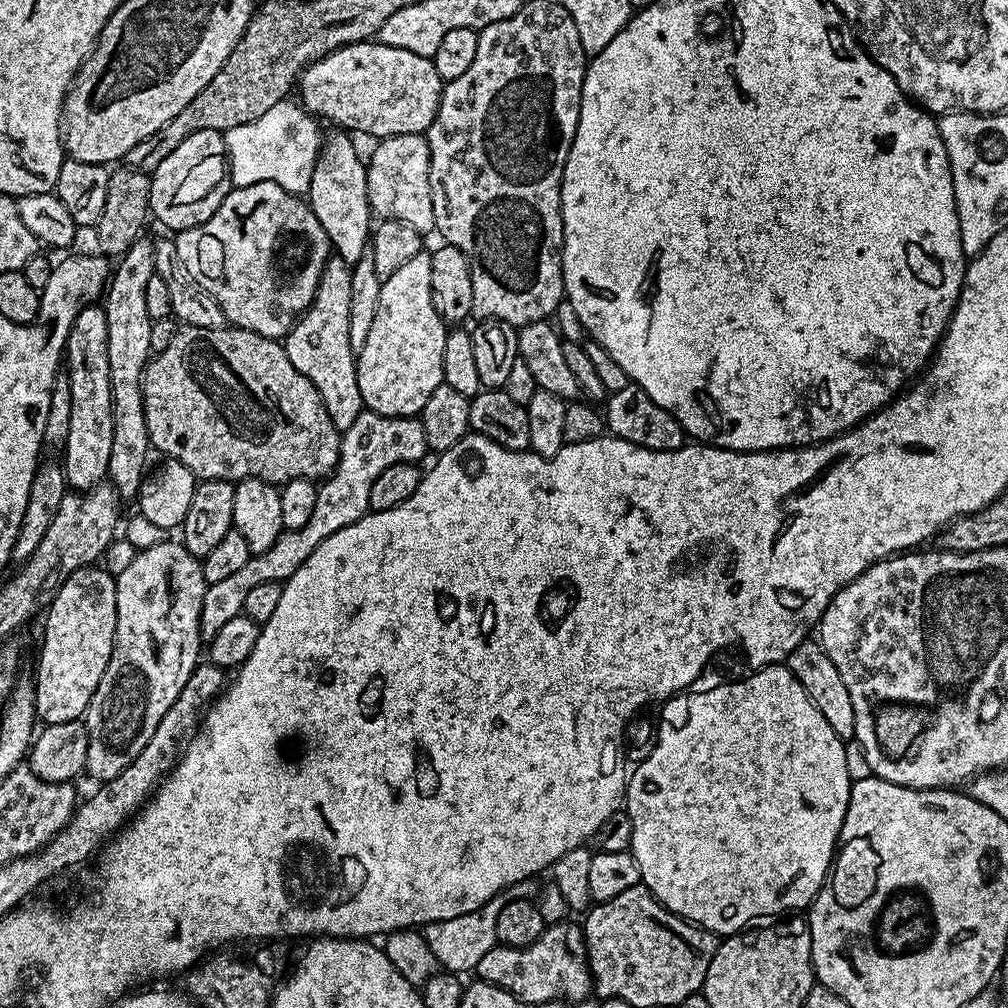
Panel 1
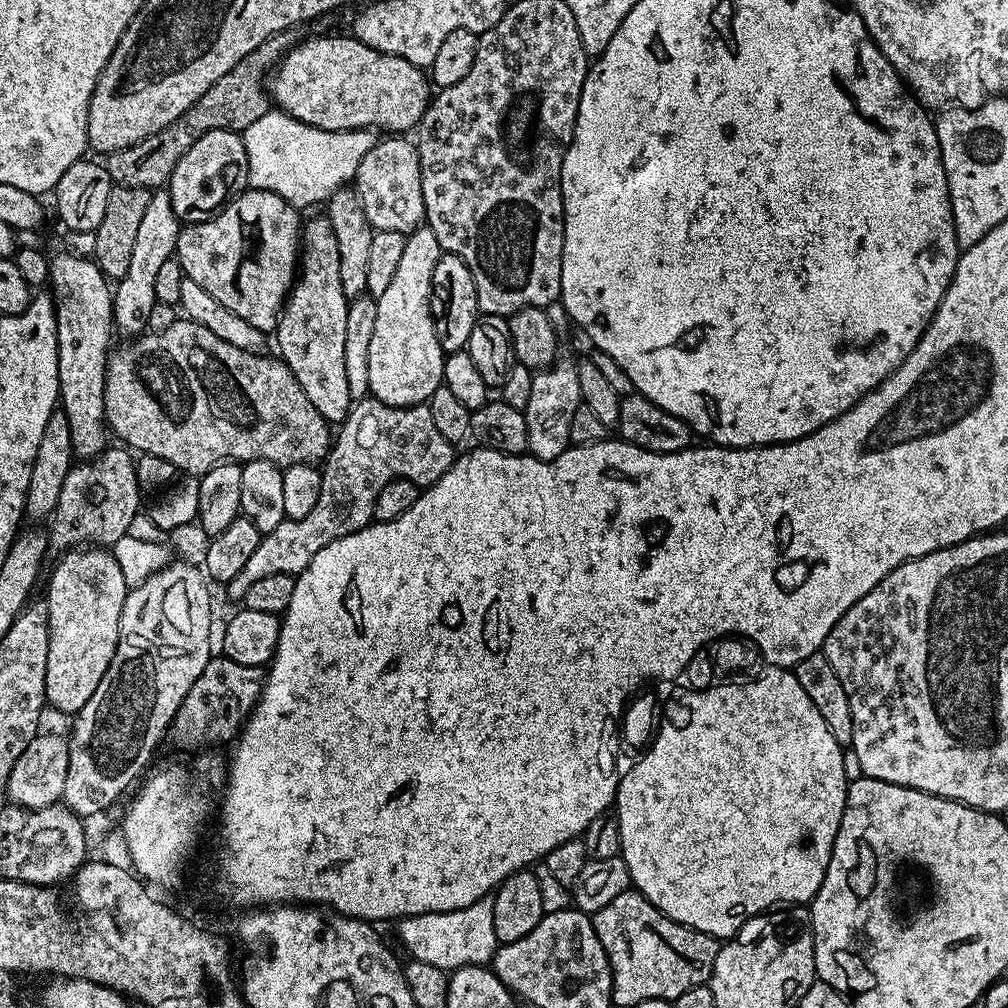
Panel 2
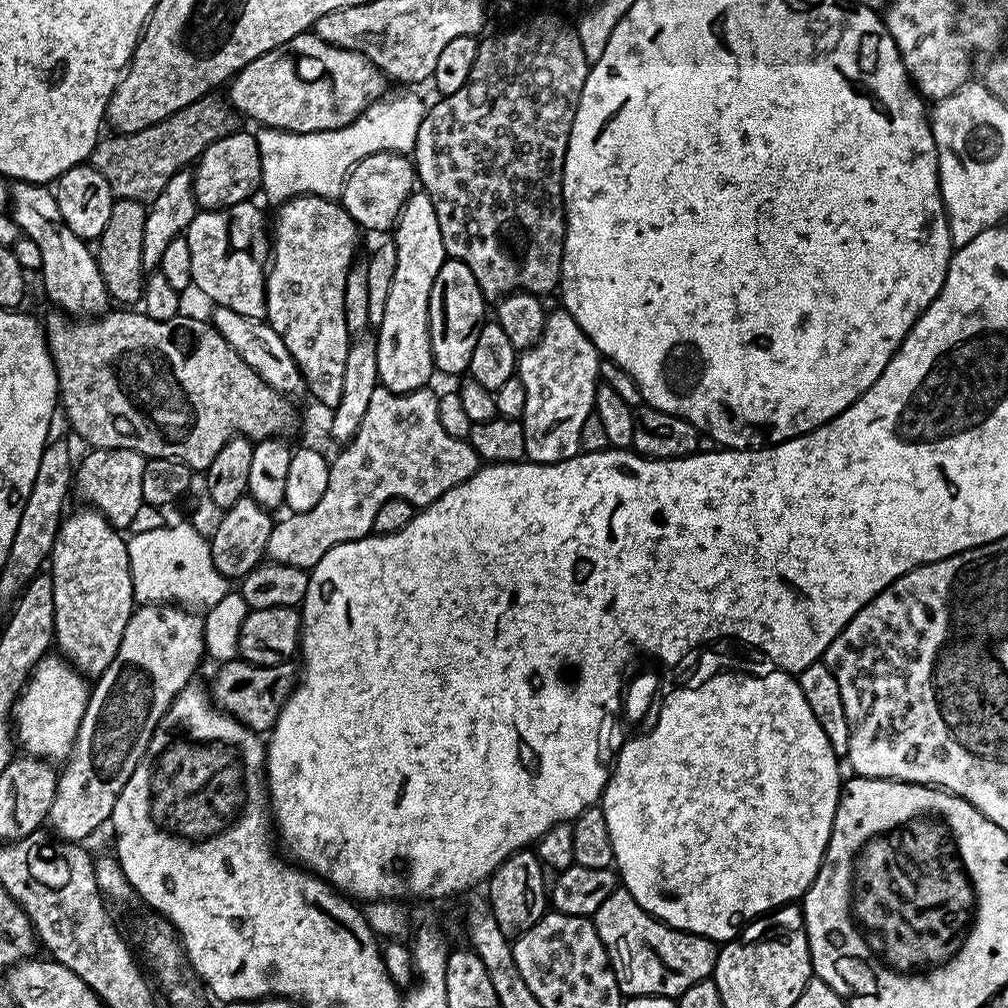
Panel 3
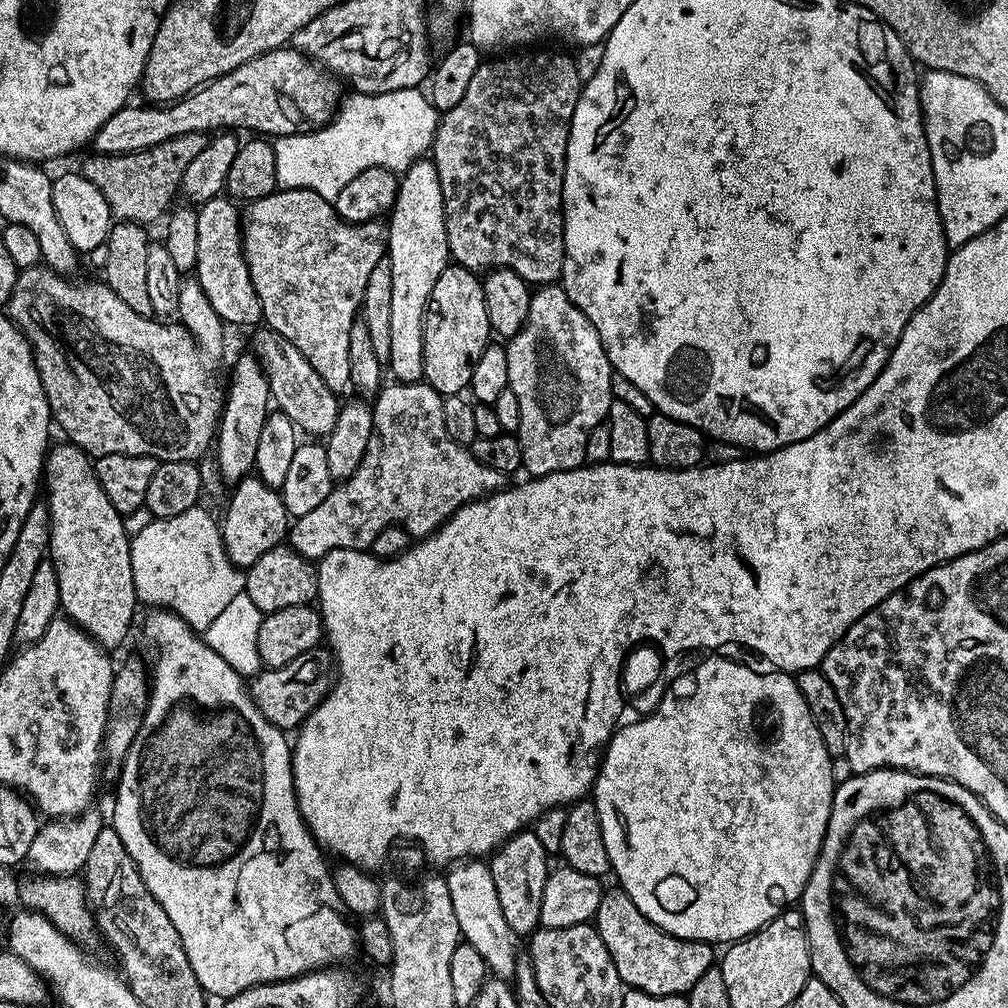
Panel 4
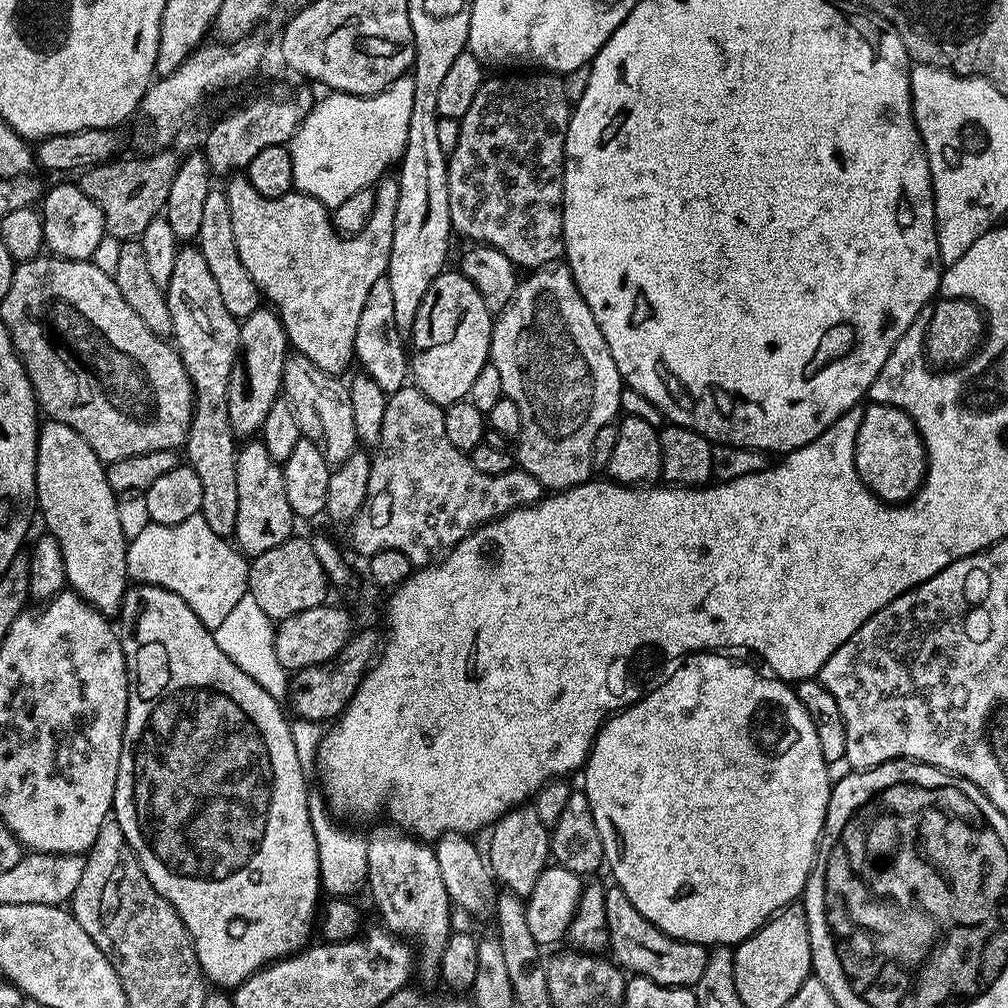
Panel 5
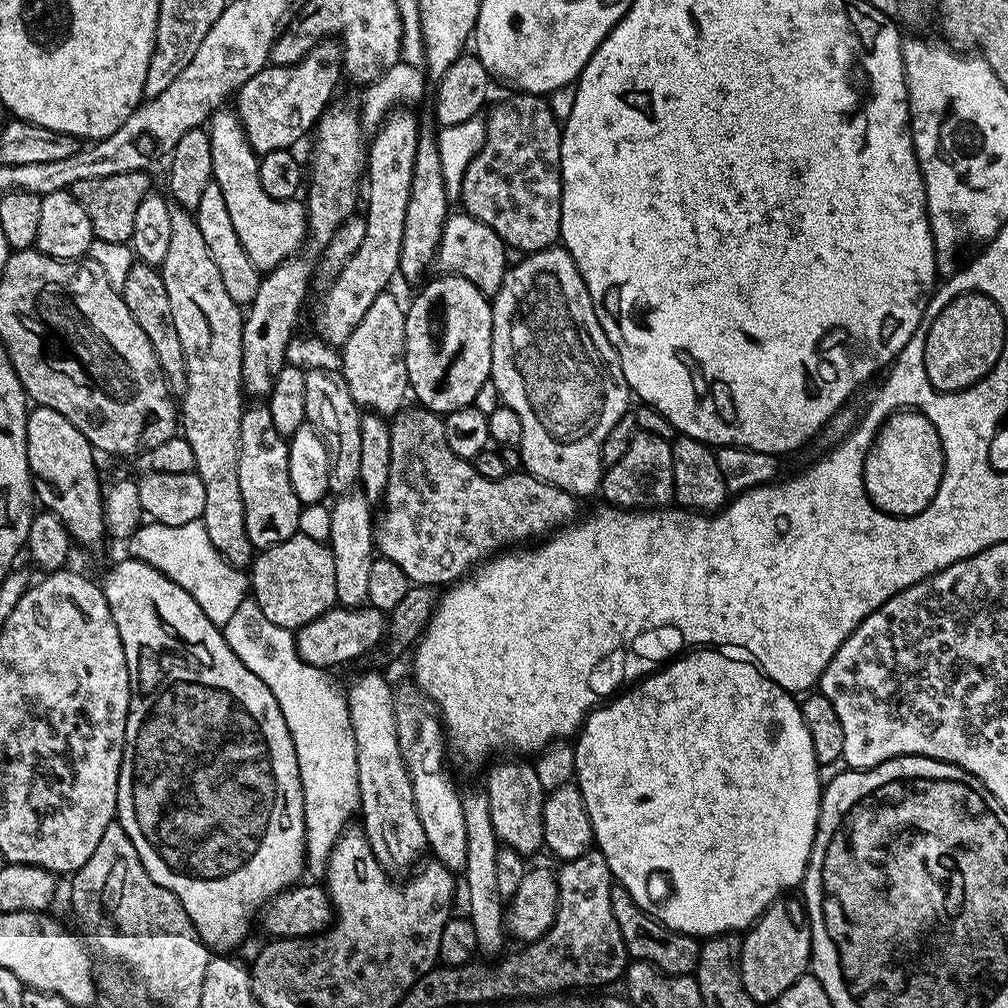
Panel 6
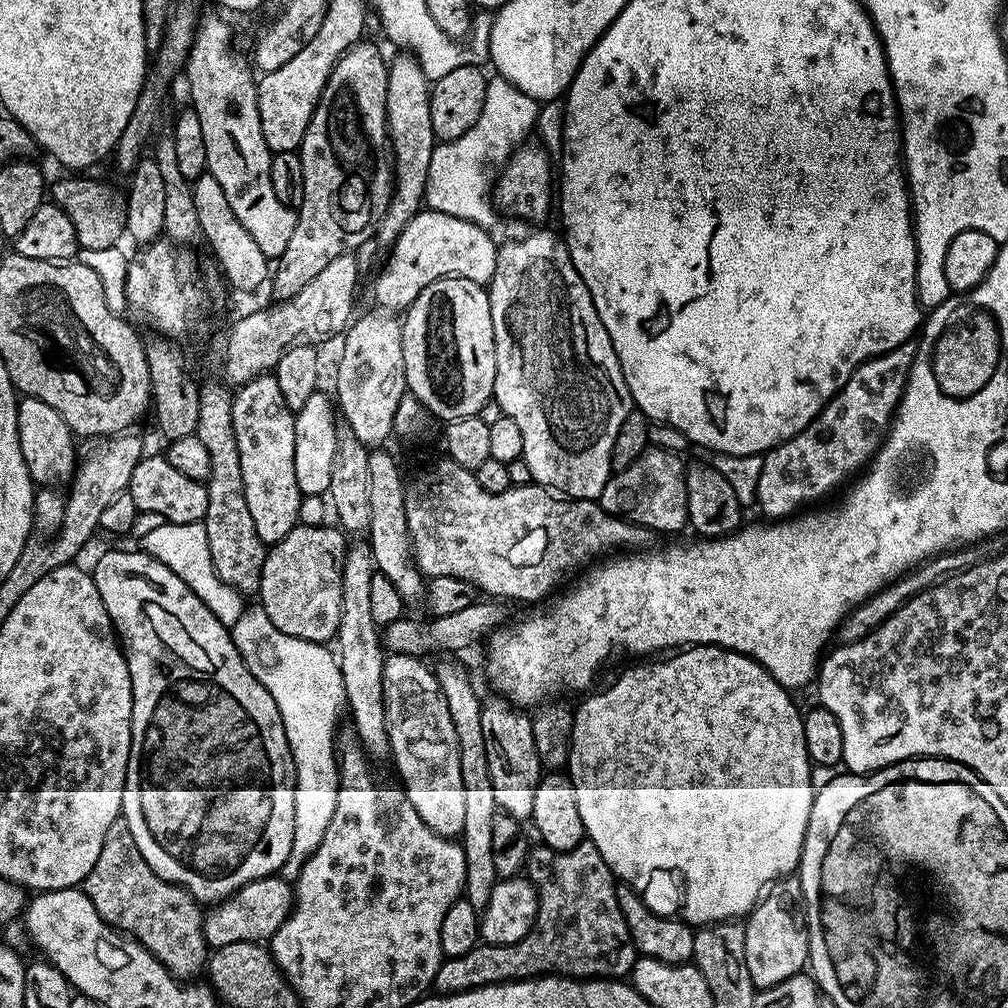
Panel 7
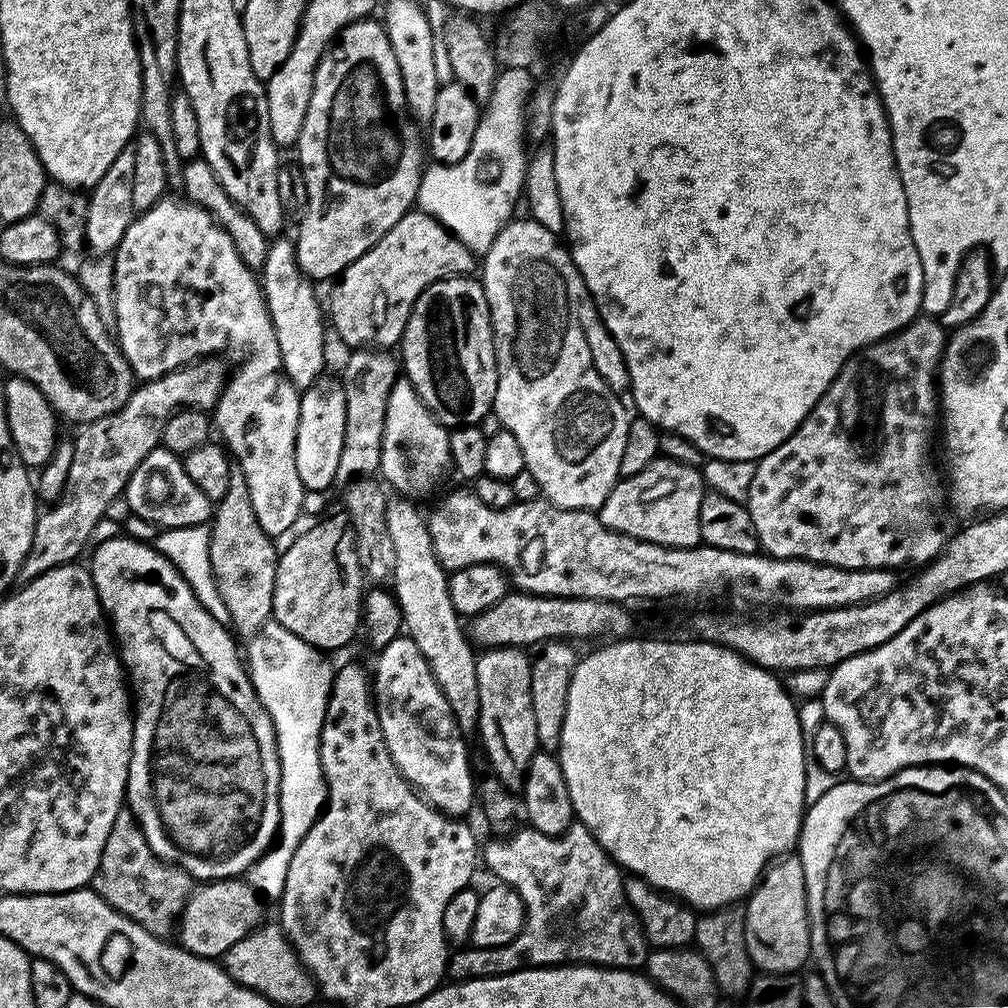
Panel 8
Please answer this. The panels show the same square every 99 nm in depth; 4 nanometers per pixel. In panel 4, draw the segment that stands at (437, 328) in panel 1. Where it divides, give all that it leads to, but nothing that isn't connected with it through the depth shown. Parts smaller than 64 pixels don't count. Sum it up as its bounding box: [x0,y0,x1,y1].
[386,159,450,384]

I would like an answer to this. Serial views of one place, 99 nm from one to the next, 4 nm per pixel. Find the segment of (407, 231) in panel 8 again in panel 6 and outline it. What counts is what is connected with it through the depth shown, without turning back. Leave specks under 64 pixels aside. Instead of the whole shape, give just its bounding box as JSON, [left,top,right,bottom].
[438,210,510,298]

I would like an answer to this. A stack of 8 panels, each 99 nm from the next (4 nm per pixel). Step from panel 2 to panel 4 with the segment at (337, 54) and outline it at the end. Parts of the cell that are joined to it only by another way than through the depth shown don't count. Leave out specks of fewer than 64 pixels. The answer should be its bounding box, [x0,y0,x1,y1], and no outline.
[90,46,341,156]

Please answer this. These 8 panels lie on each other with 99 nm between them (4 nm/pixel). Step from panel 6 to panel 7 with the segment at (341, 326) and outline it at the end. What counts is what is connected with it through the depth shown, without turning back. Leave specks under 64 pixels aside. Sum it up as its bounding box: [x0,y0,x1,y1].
[378,54,438,246]

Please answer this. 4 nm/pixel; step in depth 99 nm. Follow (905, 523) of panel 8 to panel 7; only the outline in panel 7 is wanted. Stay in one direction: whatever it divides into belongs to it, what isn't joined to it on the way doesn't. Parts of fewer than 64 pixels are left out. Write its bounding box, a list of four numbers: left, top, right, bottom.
[754,342,916,521]

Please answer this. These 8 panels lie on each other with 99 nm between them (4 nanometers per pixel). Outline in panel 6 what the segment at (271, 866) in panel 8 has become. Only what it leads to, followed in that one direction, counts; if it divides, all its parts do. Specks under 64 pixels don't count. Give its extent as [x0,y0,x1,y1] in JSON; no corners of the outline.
[222,600,360,878]

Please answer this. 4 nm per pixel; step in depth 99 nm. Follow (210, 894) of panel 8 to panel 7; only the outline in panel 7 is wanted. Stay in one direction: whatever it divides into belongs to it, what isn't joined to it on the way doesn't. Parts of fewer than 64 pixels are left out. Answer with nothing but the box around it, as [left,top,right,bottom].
[203,874,293,950]

